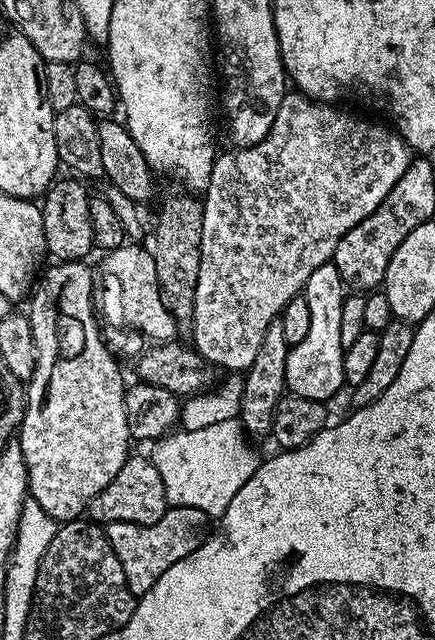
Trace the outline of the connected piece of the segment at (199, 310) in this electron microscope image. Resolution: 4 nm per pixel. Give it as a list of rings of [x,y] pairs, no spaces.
[[[288,91],[285,92],[282,99],[282,107],[278,107],[278,115],[274,115],[274,127],[270,127],[266,139],[253,145],[233,148],[231,150],[233,153],[221,152],[217,156],[214,167],[210,171],[210,183],[202,193],[204,218],[202,219],[202,239],[200,240],[200,266],[198,267],[198,287],[194,291],[194,315],[190,330],[193,341],[191,344],[196,352],[203,355],[211,365],[215,365],[221,370],[247,371],[254,363],[254,355],[258,355],[258,347],[262,347],[262,335],[266,335],[266,327],[270,327],[270,323],[279,318],[286,303],[290,303],[290,299],[301,296],[304,284],[308,282],[310,275],[314,275],[314,271],[318,271],[318,267],[331,262],[342,235],[346,235],[346,231],[350,231],[350,227],[362,223],[362,219],[366,219],[366,215],[373,213],[378,207],[378,203],[382,203],[382,199],[386,199],[386,195],[390,195],[390,187],[394,187],[394,183],[398,183],[398,179],[402,179],[406,167],[414,159],[414,153],[395,128],[385,125],[379,125],[376,121],[367,121],[364,117],[355,117],[354,114],[347,113],[344,107],[314,101],[299,91]]]

